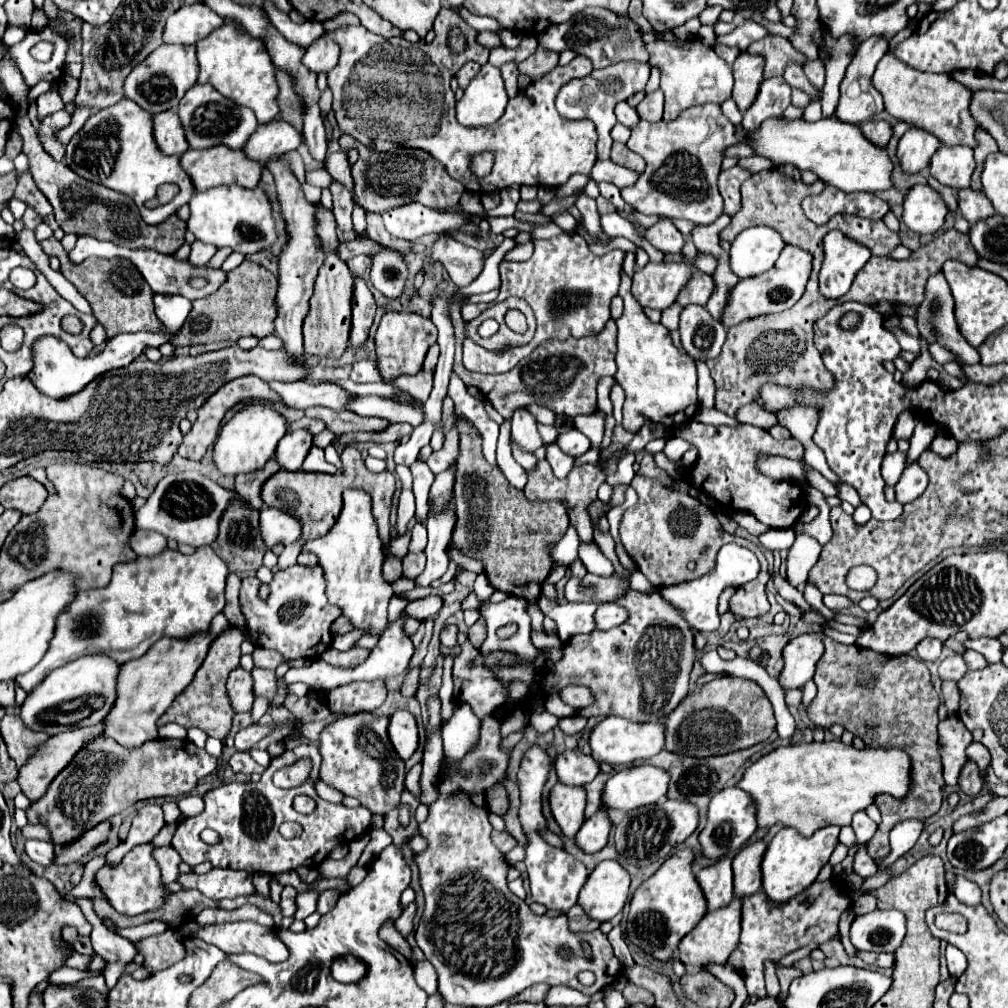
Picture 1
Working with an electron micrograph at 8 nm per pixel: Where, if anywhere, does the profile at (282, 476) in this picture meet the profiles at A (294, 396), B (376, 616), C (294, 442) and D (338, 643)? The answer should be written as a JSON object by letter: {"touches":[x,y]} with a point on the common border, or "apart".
{"A":"apart","B":{"touches":[342,509]},"C":{"touches":[290,470]},"D":"apart"}

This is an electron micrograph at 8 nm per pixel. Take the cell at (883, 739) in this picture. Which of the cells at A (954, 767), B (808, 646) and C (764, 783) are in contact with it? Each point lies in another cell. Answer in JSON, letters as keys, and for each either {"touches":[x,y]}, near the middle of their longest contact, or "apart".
{"A":{"touches":[939,754]},"B":{"touches":[820,656]},"C":{"touches":[909,771]}}

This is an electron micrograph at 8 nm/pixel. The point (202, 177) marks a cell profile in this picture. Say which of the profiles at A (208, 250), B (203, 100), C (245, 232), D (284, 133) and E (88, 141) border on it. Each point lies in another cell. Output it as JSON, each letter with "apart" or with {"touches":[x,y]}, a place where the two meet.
{"A":"apart","B":{"touches":[214,146]},"C":{"touches":[227,184]},"D":{"touches":[252,159]},"E":{"touches":[186,174]}}

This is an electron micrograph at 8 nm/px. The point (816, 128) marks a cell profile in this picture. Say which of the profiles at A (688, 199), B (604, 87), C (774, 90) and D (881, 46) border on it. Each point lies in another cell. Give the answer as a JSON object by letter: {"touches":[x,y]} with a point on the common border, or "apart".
{"A":{"touches":[734,133]},"B":"apart","C":{"touches":[759,125]},"D":{"touches":[845,121]}}

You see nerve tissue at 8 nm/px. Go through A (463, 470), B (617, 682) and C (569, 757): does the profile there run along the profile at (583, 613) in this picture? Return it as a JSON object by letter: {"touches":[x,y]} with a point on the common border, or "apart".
{"A":{"touches":[540,606]},"B":{"touches":[579,633]},"C":"apart"}

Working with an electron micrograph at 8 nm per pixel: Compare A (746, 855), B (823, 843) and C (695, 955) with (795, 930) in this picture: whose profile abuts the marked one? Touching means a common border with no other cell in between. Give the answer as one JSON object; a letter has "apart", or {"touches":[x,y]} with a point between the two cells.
{"A":{"touches":[751,893]},"B":{"touches":[787,899]},"C":{"touches":[739,931]}}

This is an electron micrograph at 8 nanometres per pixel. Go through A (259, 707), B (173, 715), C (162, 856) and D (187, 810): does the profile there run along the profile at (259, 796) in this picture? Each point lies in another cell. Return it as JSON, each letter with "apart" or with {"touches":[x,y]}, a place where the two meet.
{"A":"apart","B":"apart","C":{"touches":[177,852]},"D":{"touches":[198,813]}}

